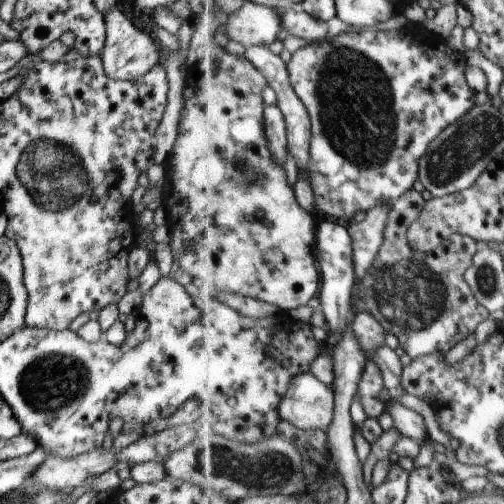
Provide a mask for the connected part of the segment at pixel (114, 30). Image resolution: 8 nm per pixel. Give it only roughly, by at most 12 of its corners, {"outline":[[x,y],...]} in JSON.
{"outline":[[116,5],[103,17],[106,76],[136,80],[158,64],[156,43]]}

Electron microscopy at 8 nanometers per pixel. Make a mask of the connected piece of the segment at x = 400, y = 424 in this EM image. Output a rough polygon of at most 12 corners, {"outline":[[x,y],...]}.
{"outline":[[398,398],[386,405],[395,426],[422,444],[433,442],[424,418]]}

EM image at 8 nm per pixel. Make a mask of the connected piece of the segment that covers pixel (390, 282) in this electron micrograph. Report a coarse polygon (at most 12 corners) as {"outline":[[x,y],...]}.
{"outline":[[428,201],[393,204],[357,289],[413,359],[446,354],[492,317],[467,280],[479,241],[411,245]]}

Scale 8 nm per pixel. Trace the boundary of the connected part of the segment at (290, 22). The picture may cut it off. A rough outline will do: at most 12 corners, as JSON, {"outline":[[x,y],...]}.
{"outline":[[305,10],[283,14],[284,28],[310,43],[326,40],[328,21]]}

